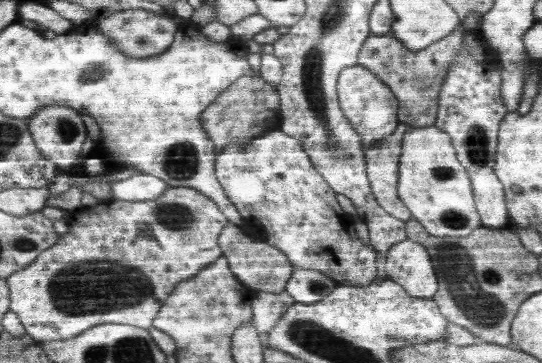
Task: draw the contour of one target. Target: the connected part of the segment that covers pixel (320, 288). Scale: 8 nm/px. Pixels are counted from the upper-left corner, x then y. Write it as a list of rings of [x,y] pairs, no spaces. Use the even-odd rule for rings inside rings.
[[[292,270],[287,280],[285,291],[292,295],[296,302],[313,304],[324,300],[340,284],[319,270]]]

